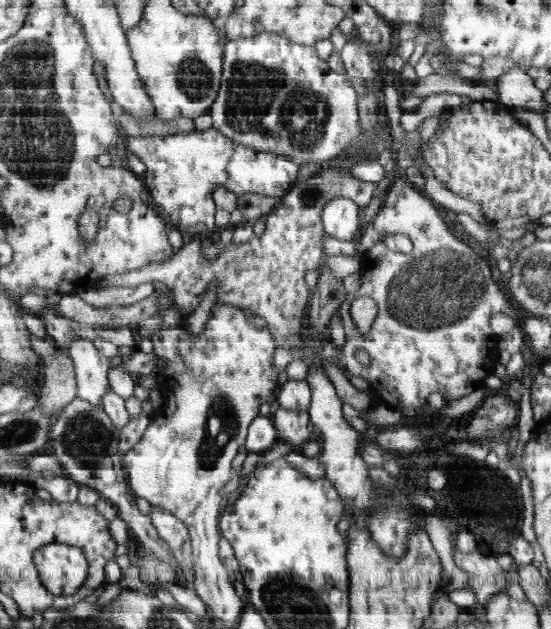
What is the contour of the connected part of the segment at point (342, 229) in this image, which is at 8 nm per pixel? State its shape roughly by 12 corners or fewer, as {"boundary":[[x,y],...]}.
{"boundary":[[346,197],[326,203],[328,235],[354,240],[363,228],[359,204]]}

